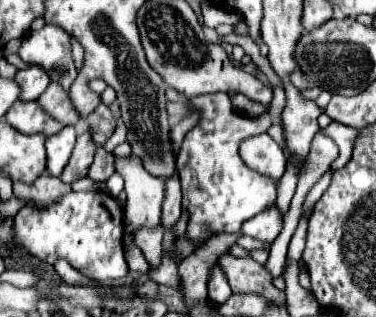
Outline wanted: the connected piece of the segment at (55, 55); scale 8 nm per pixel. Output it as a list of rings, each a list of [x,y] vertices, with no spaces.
[[[46,25],[40,31],[26,33],[22,37],[20,57],[30,65],[40,65],[52,81],[60,81],[62,77],[62,89],[66,91],[76,79],[78,71],[72,61],[70,35],[56,25]]]

